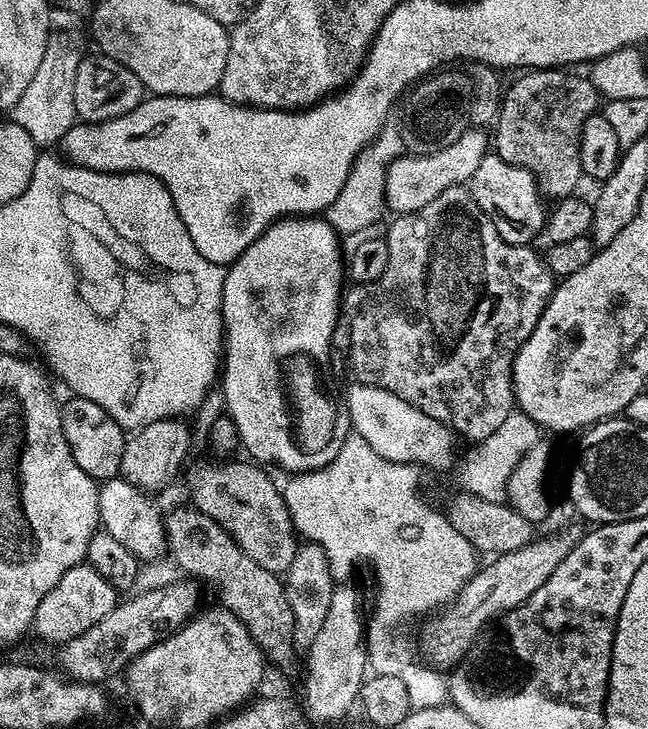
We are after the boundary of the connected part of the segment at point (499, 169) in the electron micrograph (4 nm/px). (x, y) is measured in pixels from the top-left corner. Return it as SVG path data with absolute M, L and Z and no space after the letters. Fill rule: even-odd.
M489 154L482 158L478 170L474 170L470 191L476 199L477 209L488 215L490 222L494 222L498 234L508 245L528 246L535 241L546 219L546 200L530 170L514 166L498 155Z

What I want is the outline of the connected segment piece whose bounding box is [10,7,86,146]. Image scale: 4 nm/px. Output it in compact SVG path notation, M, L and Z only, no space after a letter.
M53 7L48 17L48 41L46 42L46 54L42 58L42 63L38 65L38 71L34 78L30 78L30 86L26 86L26 94L18 98L18 102L10 109L11 123L22 126L26 134L37 146L44 144L59 145L61 138L72 129L72 125L77 123L78 117L74 106L74 78L78 75L78 66L84 61L86 49L84 49L84 32L86 36L86 24L79 20L72 12L67 12L64 8Z

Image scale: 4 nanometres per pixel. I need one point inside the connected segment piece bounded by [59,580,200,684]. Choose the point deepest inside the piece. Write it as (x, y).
(136, 624)

